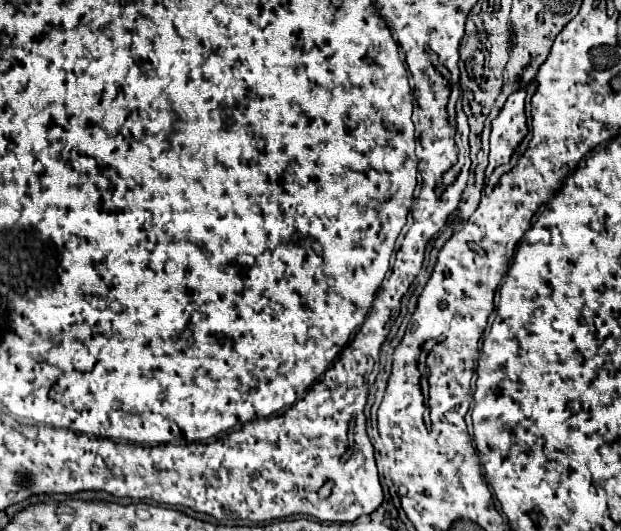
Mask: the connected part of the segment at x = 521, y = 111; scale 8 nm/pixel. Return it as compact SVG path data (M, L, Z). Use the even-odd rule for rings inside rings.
M517 90L506 100L498 116L492 120L490 151L485 174L490 176L496 166L510 162L510 156L529 131L525 112L526 90Z

